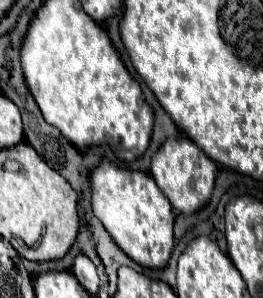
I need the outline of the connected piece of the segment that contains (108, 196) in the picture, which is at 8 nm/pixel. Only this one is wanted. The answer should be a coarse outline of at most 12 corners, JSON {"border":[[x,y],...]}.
{"border":[[104,157],[94,215],[142,267],[164,269],[174,211],[148,173]]}

